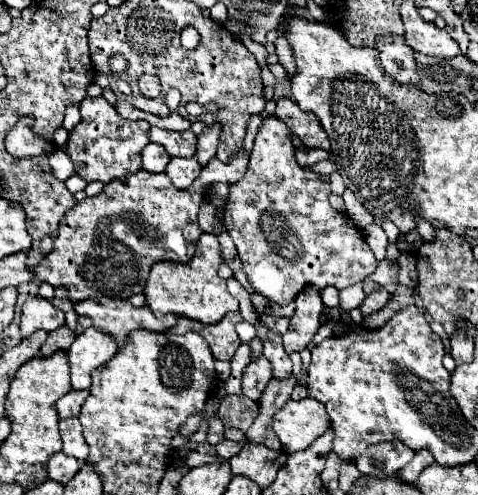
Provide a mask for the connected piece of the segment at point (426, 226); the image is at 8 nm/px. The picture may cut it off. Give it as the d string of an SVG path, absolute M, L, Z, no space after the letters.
M414 215L414 221L416 221L416 233L424 239L424 241L432 241L434 239L434 227L426 221L426 219L422 219L422 217L418 217L418 215Z

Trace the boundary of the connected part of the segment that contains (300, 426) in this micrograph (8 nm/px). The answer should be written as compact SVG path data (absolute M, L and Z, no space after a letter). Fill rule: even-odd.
M312 397L300 401L290 399L274 415L272 427L282 443L282 451L296 453L330 429L330 417L326 415L326 407Z

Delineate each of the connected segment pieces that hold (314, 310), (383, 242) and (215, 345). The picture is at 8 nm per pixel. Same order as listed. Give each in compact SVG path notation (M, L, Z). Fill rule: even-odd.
M306 287L302 295L296 299L296 313L290 321L290 329L282 335L286 353L302 351L316 335L320 327L320 313L324 309L320 291L314 291L314 287Z
M370 223L366 229L364 229L364 235L366 235L366 241L370 243L370 249L372 253L376 255L378 261L382 261L386 257L386 245L388 245L388 237L386 233L382 231L380 225L376 223Z
M238 311L226 313L224 319L214 323L214 325L204 325L204 323L194 321L194 319L180 317L176 327L172 329L172 333L182 335L186 331L196 331L196 333L200 333L208 341L214 359L232 359L234 351L240 345L240 337L236 333L236 323L238 321L242 321Z

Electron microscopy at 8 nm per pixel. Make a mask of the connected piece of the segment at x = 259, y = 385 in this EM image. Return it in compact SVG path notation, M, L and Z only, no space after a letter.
M262 355L254 361L250 361L242 373L242 393L254 401L260 399L266 383L272 379L270 361Z

